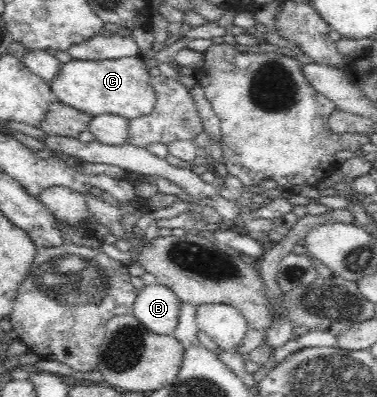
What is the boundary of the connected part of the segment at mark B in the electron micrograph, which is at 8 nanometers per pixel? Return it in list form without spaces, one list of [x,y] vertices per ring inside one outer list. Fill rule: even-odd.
[[[145,286],[136,297],[133,314],[154,334],[172,336],[179,323],[181,304],[170,288]]]

